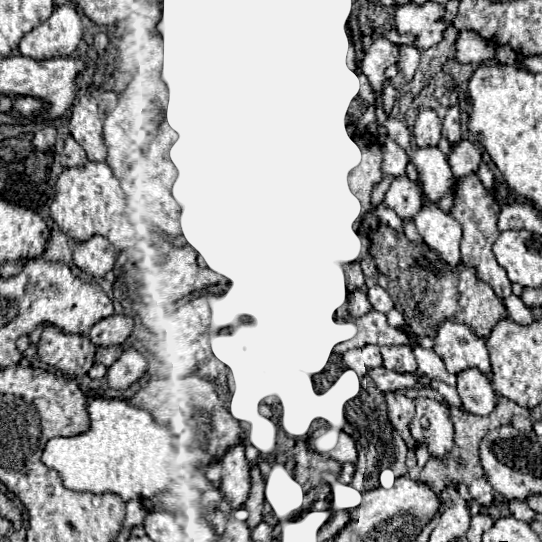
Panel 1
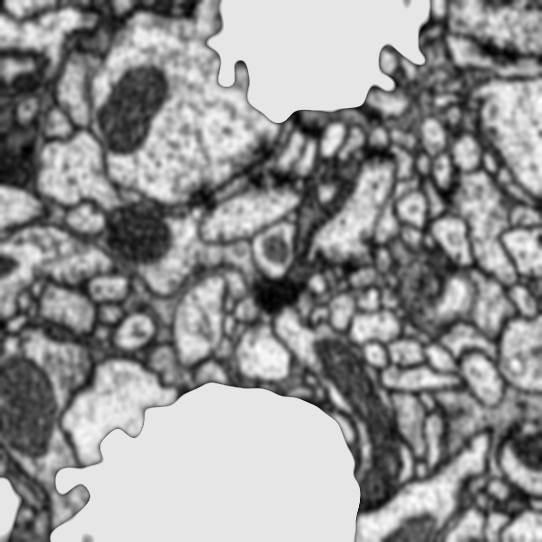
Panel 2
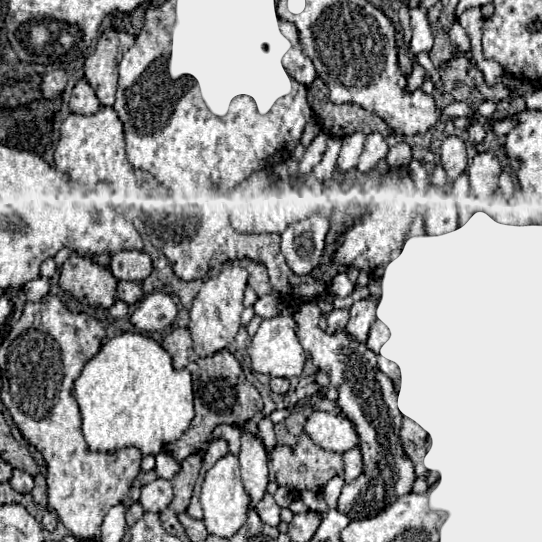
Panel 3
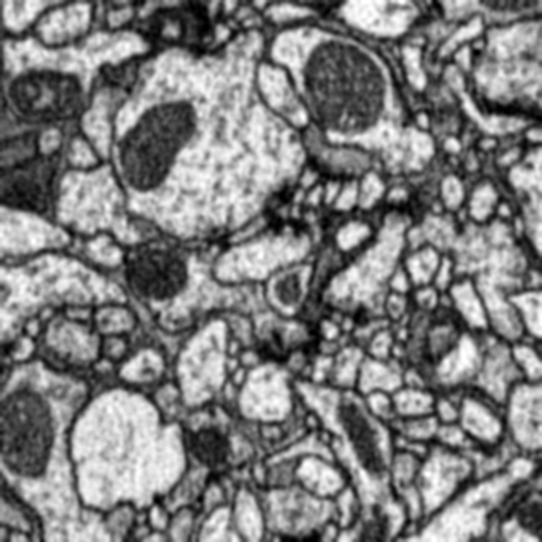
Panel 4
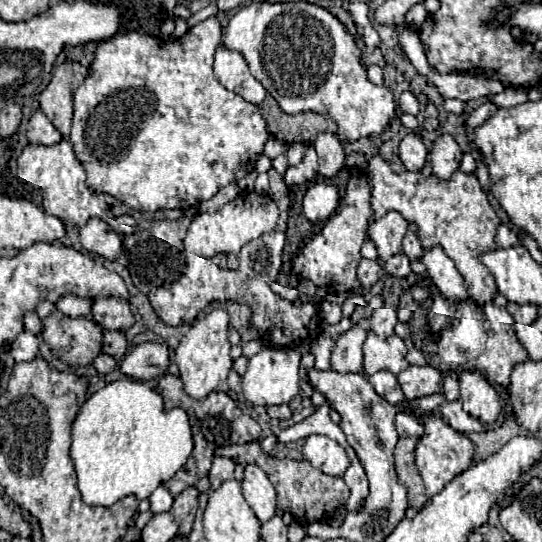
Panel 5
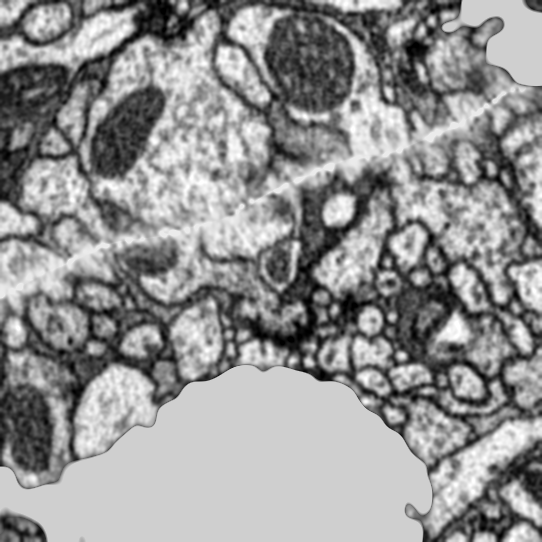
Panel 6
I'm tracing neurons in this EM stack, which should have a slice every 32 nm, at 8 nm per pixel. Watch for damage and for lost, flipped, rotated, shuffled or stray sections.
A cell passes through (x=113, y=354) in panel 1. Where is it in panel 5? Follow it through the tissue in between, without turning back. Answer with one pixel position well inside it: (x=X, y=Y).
(x=115, y=343)

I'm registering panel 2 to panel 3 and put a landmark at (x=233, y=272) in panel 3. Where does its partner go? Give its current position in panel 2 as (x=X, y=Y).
(x=209, y=283)

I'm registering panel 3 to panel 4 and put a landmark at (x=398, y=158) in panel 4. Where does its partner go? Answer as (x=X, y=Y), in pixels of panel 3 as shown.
(x=401, y=120)

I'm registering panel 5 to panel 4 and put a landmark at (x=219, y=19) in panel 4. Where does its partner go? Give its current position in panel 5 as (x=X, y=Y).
(x=178, y=9)

